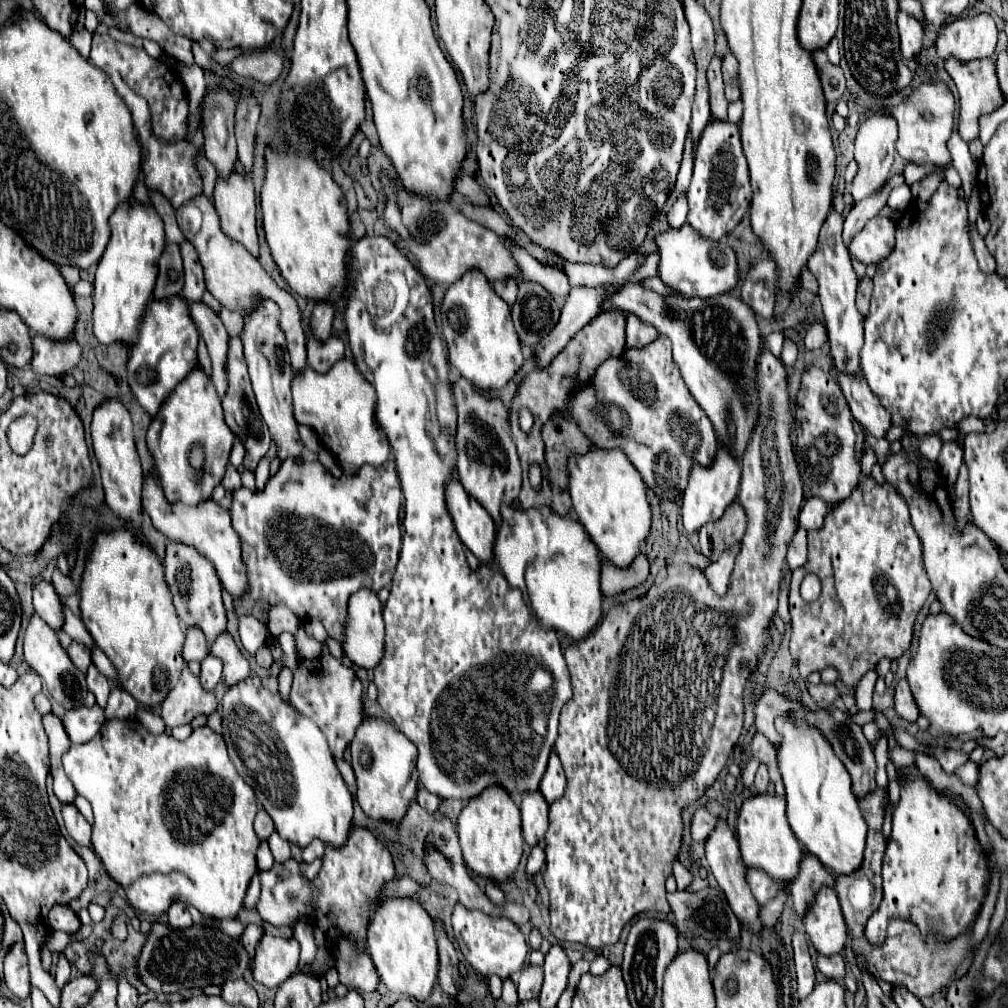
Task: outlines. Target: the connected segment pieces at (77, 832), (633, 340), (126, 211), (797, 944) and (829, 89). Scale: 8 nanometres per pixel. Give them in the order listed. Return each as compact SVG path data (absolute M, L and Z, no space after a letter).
M71 803L71 805L63 805L63 821L67 827L67 833L79 843L89 847L89 835L91 835L91 825L87 823L87 819L79 813L79 809Z
M627 315L627 347L645 347L657 337L657 329L641 323L637 315Z
M131 201L129 207L115 211L109 217L111 239L95 271L93 291L93 333L101 343L121 343L131 347L139 339L139 323L151 301L157 265L165 247L163 221L151 205Z
M793 931L791 945L793 945L793 961L797 971L797 993L803 999L815 987L815 967L813 967L813 959L803 933Z
M813 51L811 57L813 57L813 63L817 67L825 99L829 103L835 103L843 95L843 91L845 91L845 77L843 77L841 67L833 67L829 63L825 51Z

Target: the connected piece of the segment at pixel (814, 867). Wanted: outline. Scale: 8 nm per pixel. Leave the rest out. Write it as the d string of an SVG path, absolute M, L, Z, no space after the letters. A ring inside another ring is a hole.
M805 855L801 861L799 875L793 879L793 883L789 887L793 909L797 911L797 915L801 919L807 913L807 909L811 907L817 891L825 885L827 887L835 885L833 875L825 867L821 867L821 863L817 863L817 859L813 859L811 855Z

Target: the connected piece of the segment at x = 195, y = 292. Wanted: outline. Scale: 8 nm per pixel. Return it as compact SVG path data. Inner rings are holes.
M185 241L181 243L181 255L183 255L183 265L185 265L185 287L183 287L183 297L193 303L201 301L205 293L205 279L203 279L203 267L199 263L195 247Z

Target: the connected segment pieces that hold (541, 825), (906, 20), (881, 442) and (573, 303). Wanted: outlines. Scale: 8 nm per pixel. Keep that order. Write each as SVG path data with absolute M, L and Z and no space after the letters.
M527 791L525 795L521 795L519 809L521 809L523 841L535 847L545 837L549 805L539 791Z
M897 11L897 29L901 37L901 55L903 59L913 59L921 51L921 39L923 39L923 27L921 23L911 17L905 11Z
M867 435L867 445L877 451L879 461L885 461L885 459L887 459L887 447L889 447L889 443L887 443L885 439L875 439L875 437Z
M597 285L597 287L571 287L565 305L561 309L561 319L553 331L537 345L537 367L549 365L549 361L565 347L565 343L591 319L601 313L603 301L615 293L617 285Z

